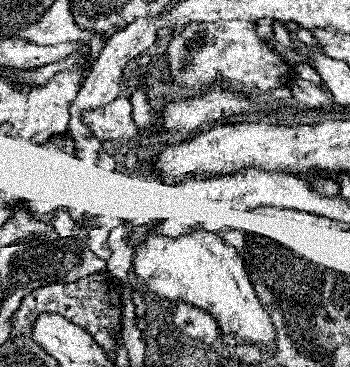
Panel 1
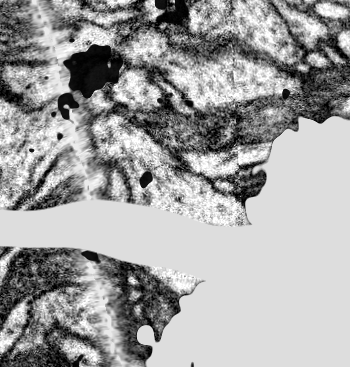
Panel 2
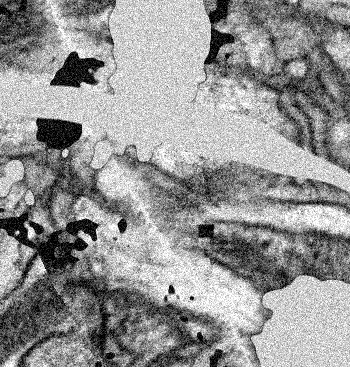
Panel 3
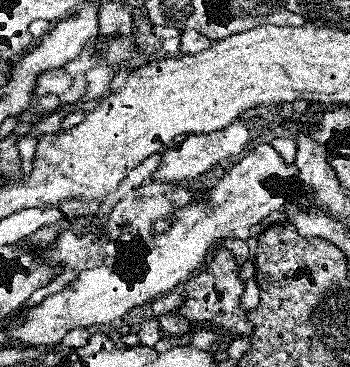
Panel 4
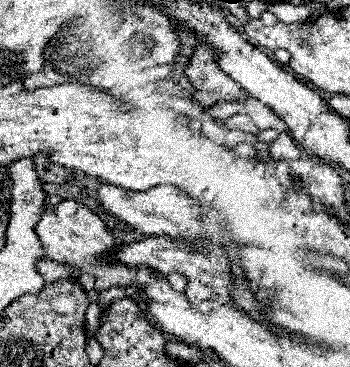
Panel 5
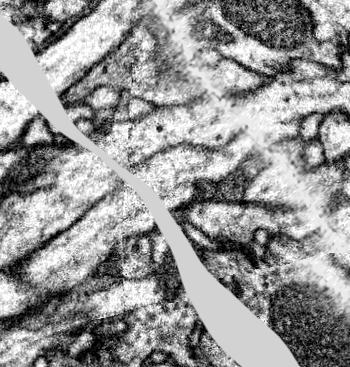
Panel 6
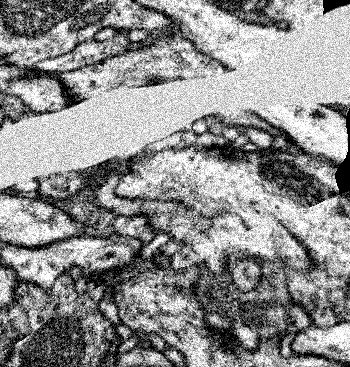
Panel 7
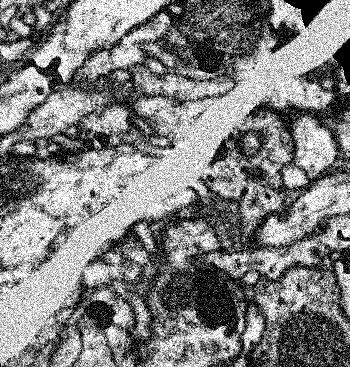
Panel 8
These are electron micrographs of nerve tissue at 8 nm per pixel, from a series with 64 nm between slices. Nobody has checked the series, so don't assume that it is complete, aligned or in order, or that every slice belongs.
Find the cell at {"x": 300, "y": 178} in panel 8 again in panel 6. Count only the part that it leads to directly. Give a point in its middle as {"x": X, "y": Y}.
{"x": 313, "y": 152}

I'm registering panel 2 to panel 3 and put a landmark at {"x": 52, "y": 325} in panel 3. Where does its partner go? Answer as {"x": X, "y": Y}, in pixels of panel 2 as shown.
{"x": 65, "y": 273}

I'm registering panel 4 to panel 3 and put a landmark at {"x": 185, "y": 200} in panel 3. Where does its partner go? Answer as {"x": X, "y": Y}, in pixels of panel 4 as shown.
{"x": 149, "y": 174}

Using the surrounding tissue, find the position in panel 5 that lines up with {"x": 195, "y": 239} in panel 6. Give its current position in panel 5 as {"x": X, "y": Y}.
{"x": 152, "y": 279}

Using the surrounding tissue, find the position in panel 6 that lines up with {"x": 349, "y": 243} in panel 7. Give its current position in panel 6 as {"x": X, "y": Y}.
{"x": 5, "y": 252}

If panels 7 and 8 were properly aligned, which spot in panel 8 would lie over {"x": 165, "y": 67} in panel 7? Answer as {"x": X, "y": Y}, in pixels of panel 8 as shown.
{"x": 103, "y": 103}

